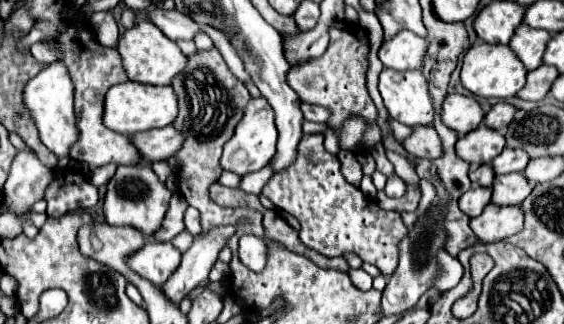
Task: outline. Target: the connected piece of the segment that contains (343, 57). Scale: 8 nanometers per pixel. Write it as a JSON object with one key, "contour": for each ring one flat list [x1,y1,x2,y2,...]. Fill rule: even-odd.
{"contour":[[341,20,329,28,329,34,331,44,321,58,311,58,307,60,307,64,303,62,289,70,287,80,291,88,299,94,303,102,327,108,331,116,325,124,331,128,339,128,339,124,343,124,343,120,349,120,351,116,363,116,365,120,377,124,377,108,367,90,367,70,369,70,367,32,361,30,359,24]]}

